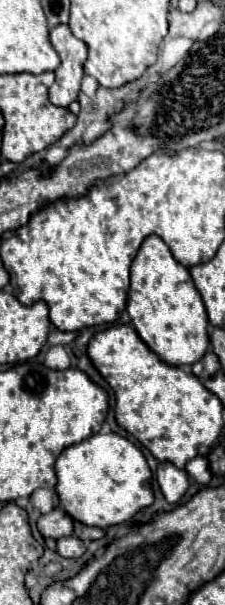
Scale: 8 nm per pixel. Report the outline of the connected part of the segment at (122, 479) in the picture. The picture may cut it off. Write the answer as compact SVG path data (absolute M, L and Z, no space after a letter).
M94 434L68 446L56 460L56 494L68 516L86 526L108 528L130 520L154 502L152 472L138 446L118 434Z

